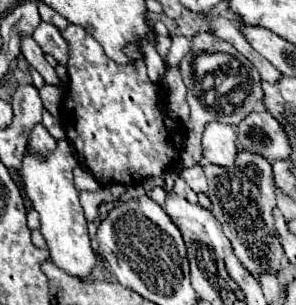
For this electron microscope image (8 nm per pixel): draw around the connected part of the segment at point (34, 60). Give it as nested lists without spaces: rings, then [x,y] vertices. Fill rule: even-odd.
[[[21,36],[21,54],[23,54],[25,60],[43,76],[43,80],[45,80],[47,84],[59,86],[59,78],[57,78],[53,66],[47,64],[43,50],[39,48],[39,44],[37,44],[31,36]]]

